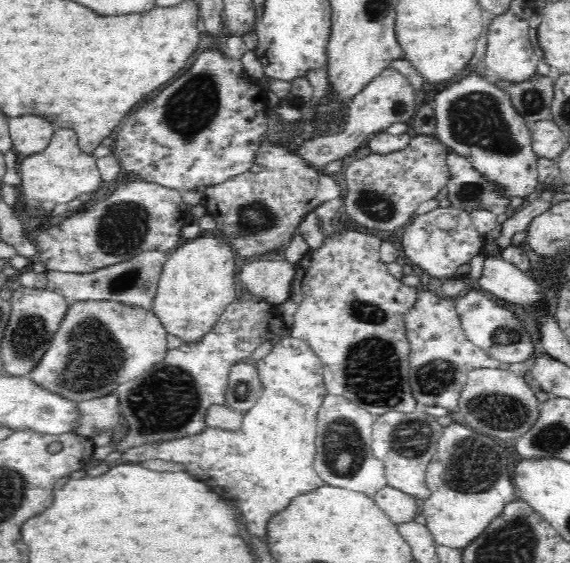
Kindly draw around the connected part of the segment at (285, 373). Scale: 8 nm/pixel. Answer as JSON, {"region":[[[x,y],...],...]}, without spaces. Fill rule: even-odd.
{"region":[[[289,334],[275,341],[274,348],[264,358],[258,359],[253,364],[263,389],[258,400],[243,413],[241,425],[237,429],[224,430],[206,425],[197,433],[150,443],[150,450],[152,450],[152,457],[156,456],[162,460],[172,460],[182,464],[186,474],[201,481],[210,489],[216,486],[216,490],[218,488],[226,488],[226,492],[232,490],[232,496],[240,498],[240,506],[242,506],[242,514],[246,518],[244,522],[248,530],[252,535],[263,540],[263,536],[266,535],[266,529],[264,529],[266,520],[276,511],[286,508],[290,502],[288,498],[294,497],[294,494],[300,496],[316,488],[318,484],[322,484],[313,467],[313,456],[315,455],[317,414],[326,394],[326,388],[322,384],[319,358],[303,340],[291,337]],[[258,508],[264,510],[264,520],[254,520],[260,516]]]}

